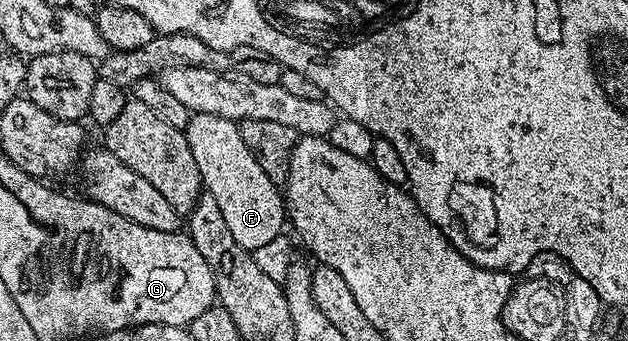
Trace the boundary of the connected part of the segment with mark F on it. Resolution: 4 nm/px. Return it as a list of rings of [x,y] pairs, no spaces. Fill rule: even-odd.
[[[192,113],[187,128],[185,130],[189,151],[193,151],[193,159],[197,163],[197,171],[203,180],[203,188],[213,199],[217,199],[217,204],[221,206],[221,216],[225,219],[225,227],[249,251],[261,247],[264,243],[270,243],[272,239],[277,239],[284,232],[285,225],[285,197],[277,186],[269,180],[269,175],[261,171],[261,163],[253,159],[253,151],[245,147],[241,139],[241,131],[236,122],[229,119],[221,119],[221,115],[207,115],[205,113]]]

